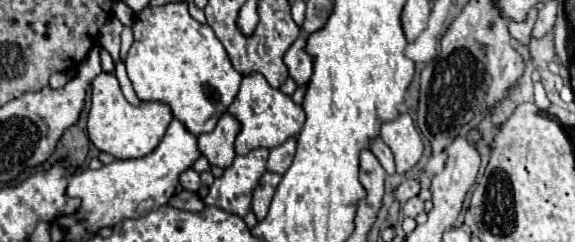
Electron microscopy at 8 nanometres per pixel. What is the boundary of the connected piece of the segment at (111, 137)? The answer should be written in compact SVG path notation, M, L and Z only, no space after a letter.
M98 74L92 80L92 108L88 114L88 136L90 142L100 150L108 152L114 158L140 158L150 154L154 146L162 140L168 124L174 120L172 108L166 102L140 102L132 106L120 88L120 82L114 74Z

